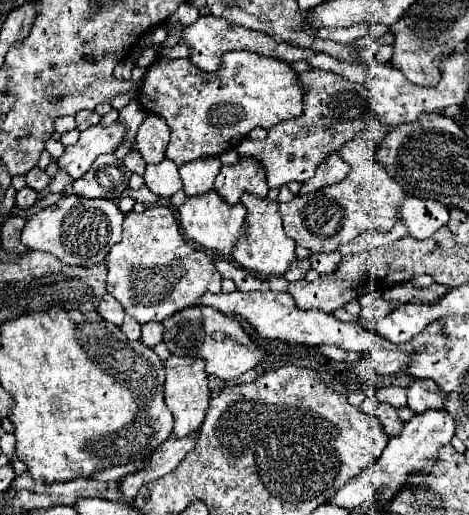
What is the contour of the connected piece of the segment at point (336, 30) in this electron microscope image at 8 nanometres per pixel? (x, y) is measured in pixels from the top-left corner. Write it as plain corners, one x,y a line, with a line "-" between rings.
367,23
355,25
355,27
331,27
331,29
319,29
319,33
315,33
315,37
325,39
325,41
335,41
341,45
347,45
351,41
355,41
357,37
367,35

